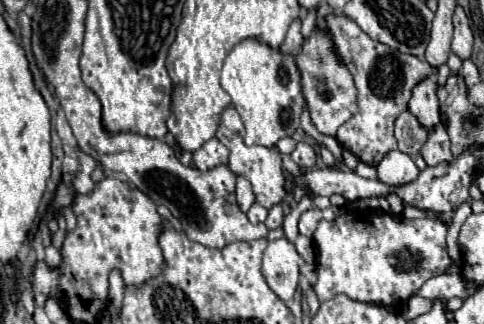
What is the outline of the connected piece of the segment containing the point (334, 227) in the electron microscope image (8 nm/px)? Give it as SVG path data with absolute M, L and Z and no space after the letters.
M346 212L338 216L332 222L320 220L318 228L314 232L314 242L318 248L318 264L316 274L318 280L312 286L318 300L326 302L332 300L338 294L346 294L352 300L358 302L378 302L378 304L394 304L394 302L406 302L416 290L432 276L444 274L450 266L450 256L446 252L446 224L426 216L420 220L406 220L396 214L388 216L360 216L356 212Z

